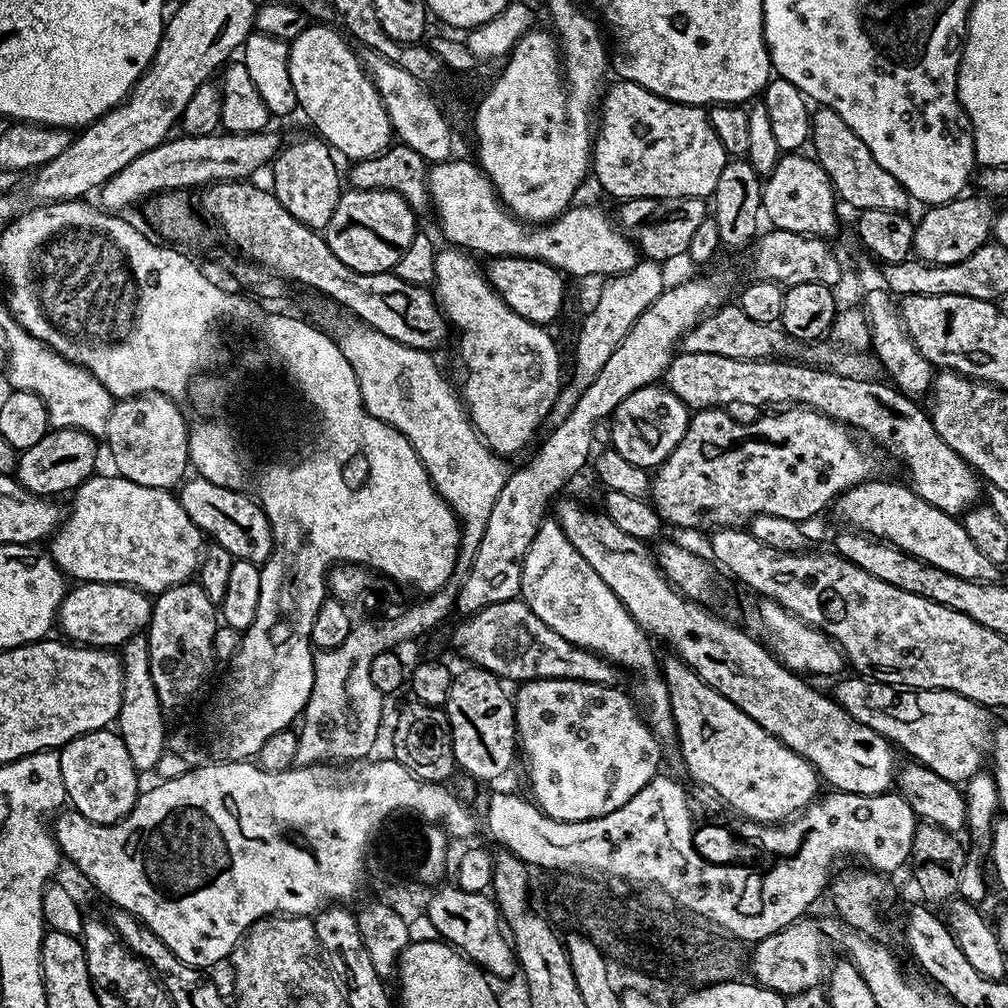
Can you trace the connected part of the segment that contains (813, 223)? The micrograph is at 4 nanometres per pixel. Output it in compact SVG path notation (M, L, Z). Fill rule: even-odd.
M784 154L780 161L774 166L774 170L767 176L762 184L762 212L767 223L772 228L790 230L794 234L803 236L819 236L821 238L832 238L836 232L836 204L838 197L832 188L830 178L826 170L811 155L805 154Z

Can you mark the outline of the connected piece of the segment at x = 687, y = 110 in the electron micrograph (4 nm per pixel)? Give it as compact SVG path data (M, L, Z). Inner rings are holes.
M617 79L616 84L607 85L608 93L603 93L602 99L598 104L598 127L594 132L594 143L592 145L591 171L596 172L596 180L612 196L617 196L617 201L625 200L683 200L689 196L699 196L701 198L711 197L718 186L718 178L722 170L728 165L729 155L725 152L722 142L718 142L718 134L712 128L712 123L708 121L707 111L703 107L695 104L679 104L673 100L662 98L642 86L638 86L633 80Z

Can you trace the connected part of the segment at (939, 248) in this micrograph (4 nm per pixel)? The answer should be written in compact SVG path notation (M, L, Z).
M982 194L968 195L956 197L949 203L931 205L925 211L927 213L916 224L912 243L917 259L932 265L953 265L989 241L995 225L995 203Z

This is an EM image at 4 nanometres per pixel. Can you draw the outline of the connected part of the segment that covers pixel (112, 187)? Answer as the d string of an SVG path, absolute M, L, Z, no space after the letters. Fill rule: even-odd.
M273 130L255 132L254 134L238 134L224 132L214 136L173 135L158 146L146 150L146 154L138 154L130 166L118 170L114 178L110 178L98 190L99 207L120 214L131 204L139 205L149 196L158 192L173 190L201 189L218 180L247 181L259 168L267 169L276 159L276 153L282 147L282 139Z

